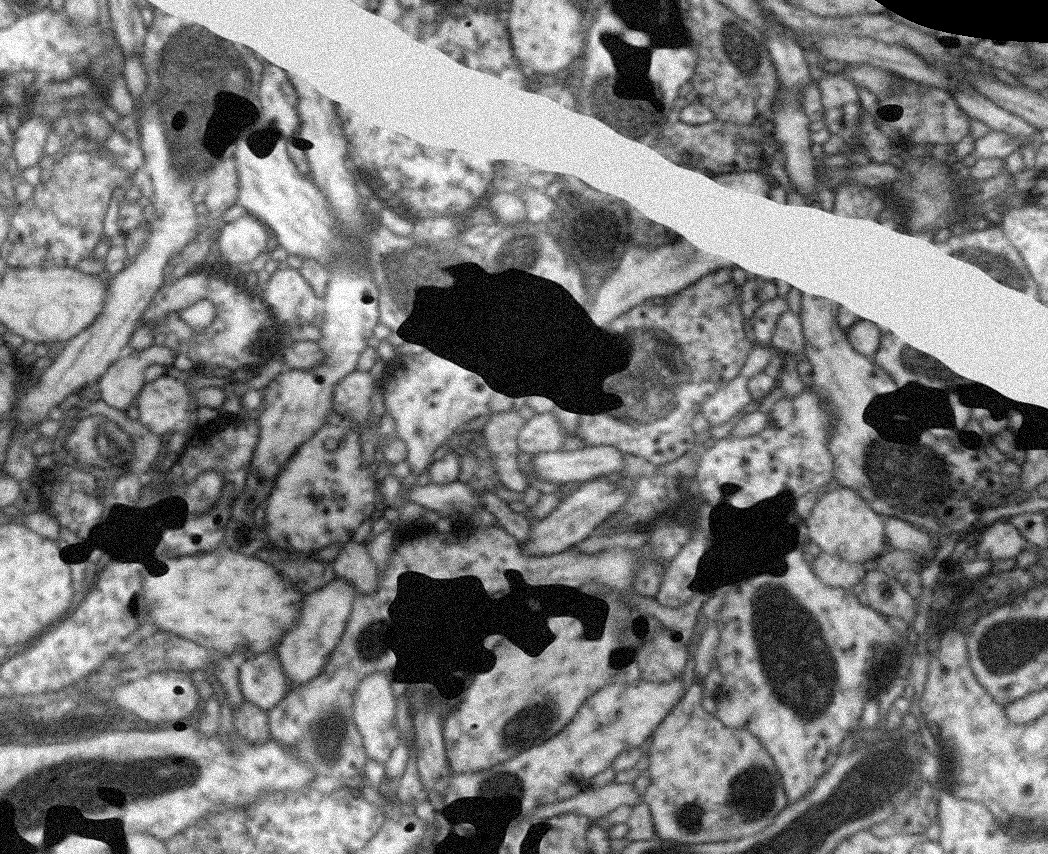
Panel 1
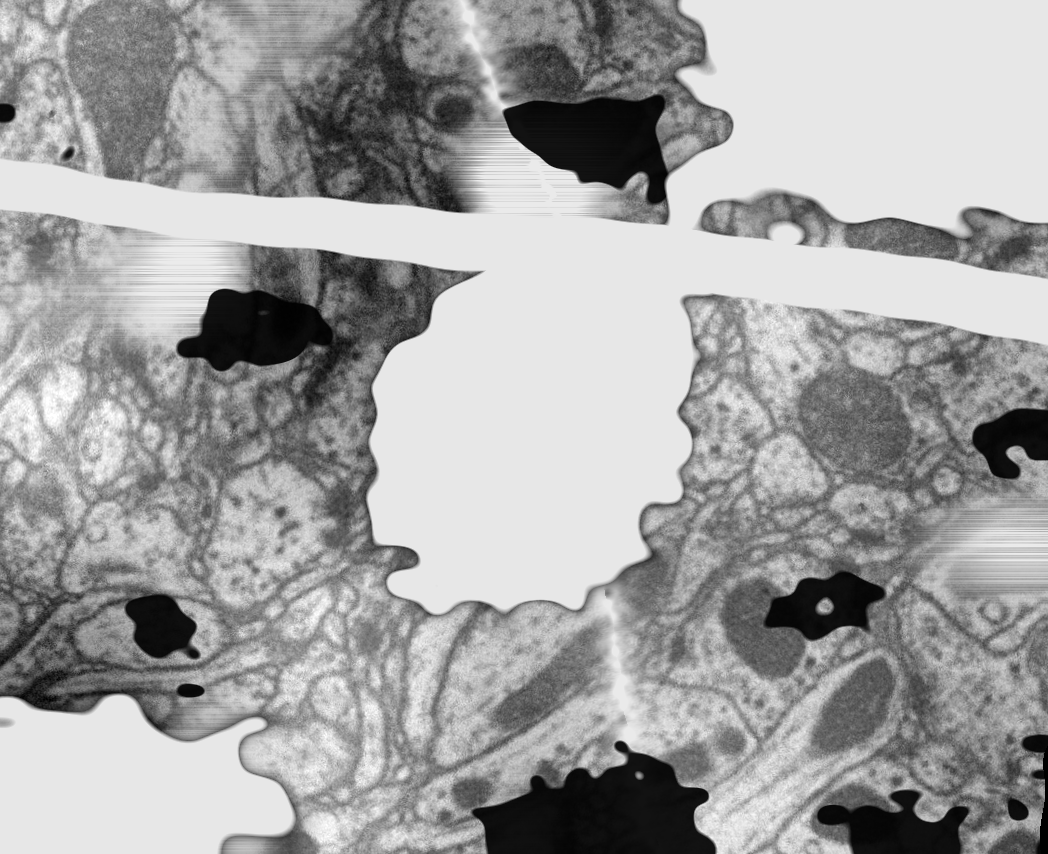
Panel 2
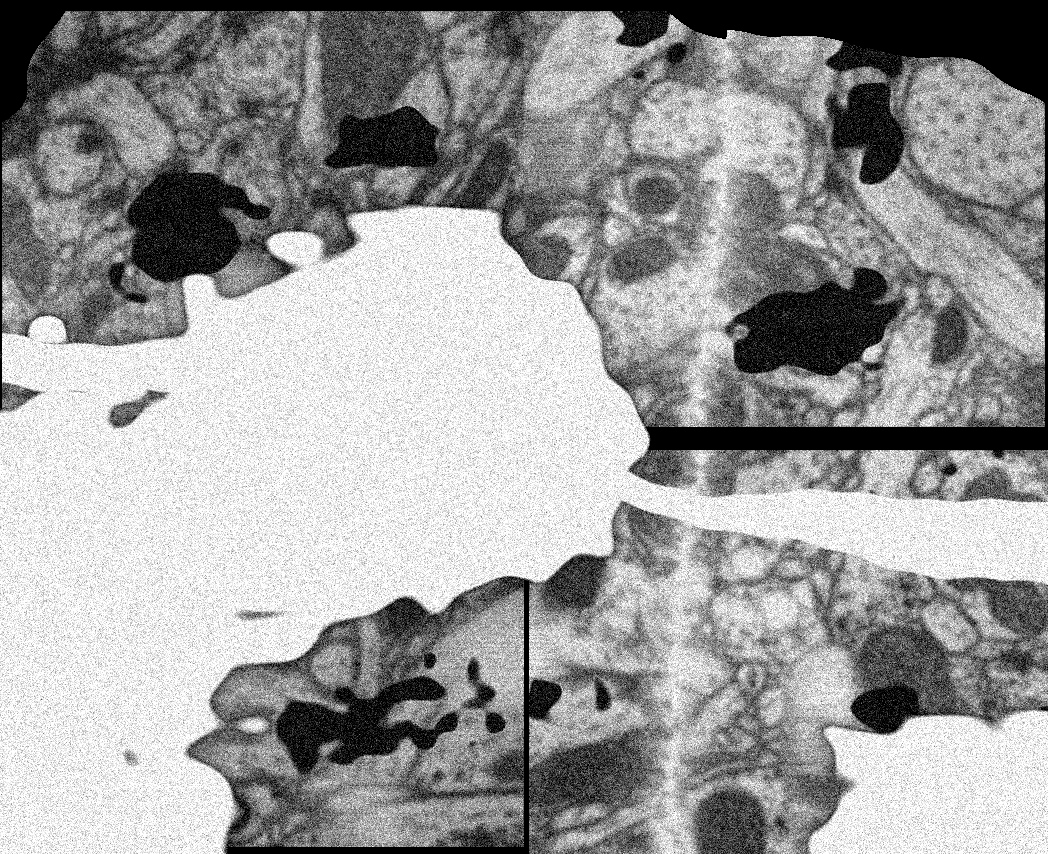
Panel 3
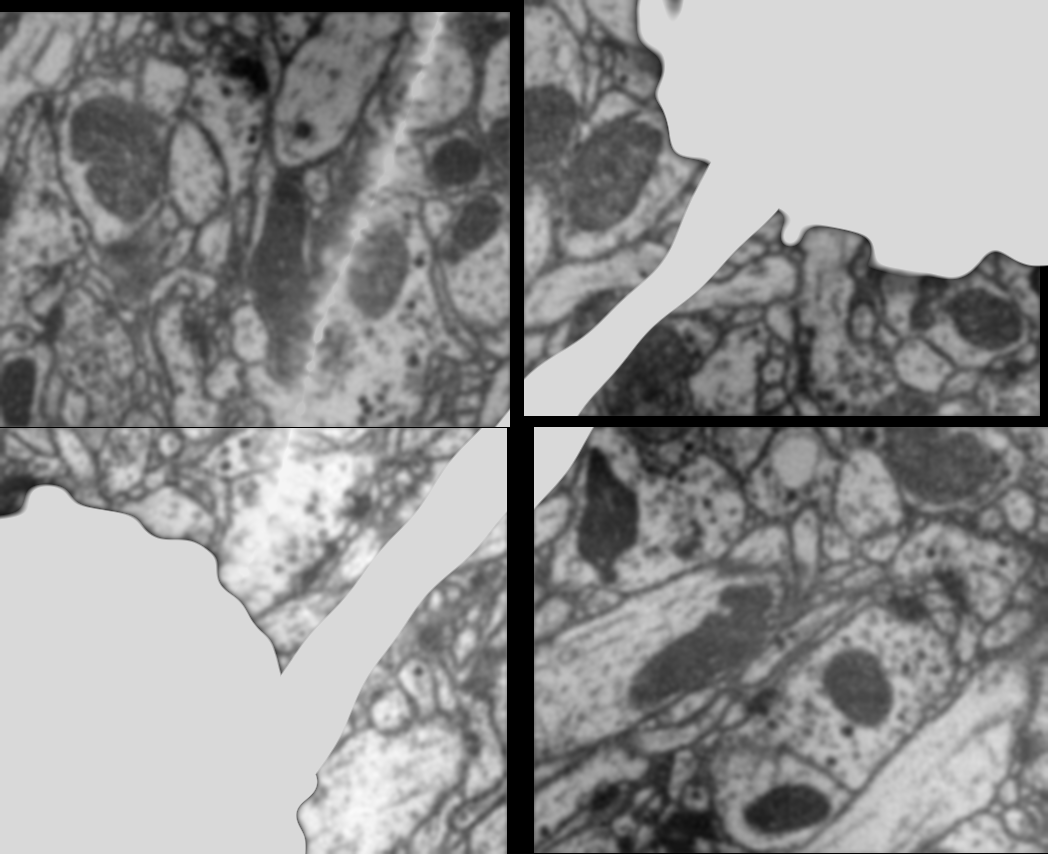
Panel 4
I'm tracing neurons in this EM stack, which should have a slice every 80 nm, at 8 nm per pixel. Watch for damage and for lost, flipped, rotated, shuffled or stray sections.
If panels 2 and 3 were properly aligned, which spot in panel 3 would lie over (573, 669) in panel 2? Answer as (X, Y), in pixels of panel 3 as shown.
(542, 790)

